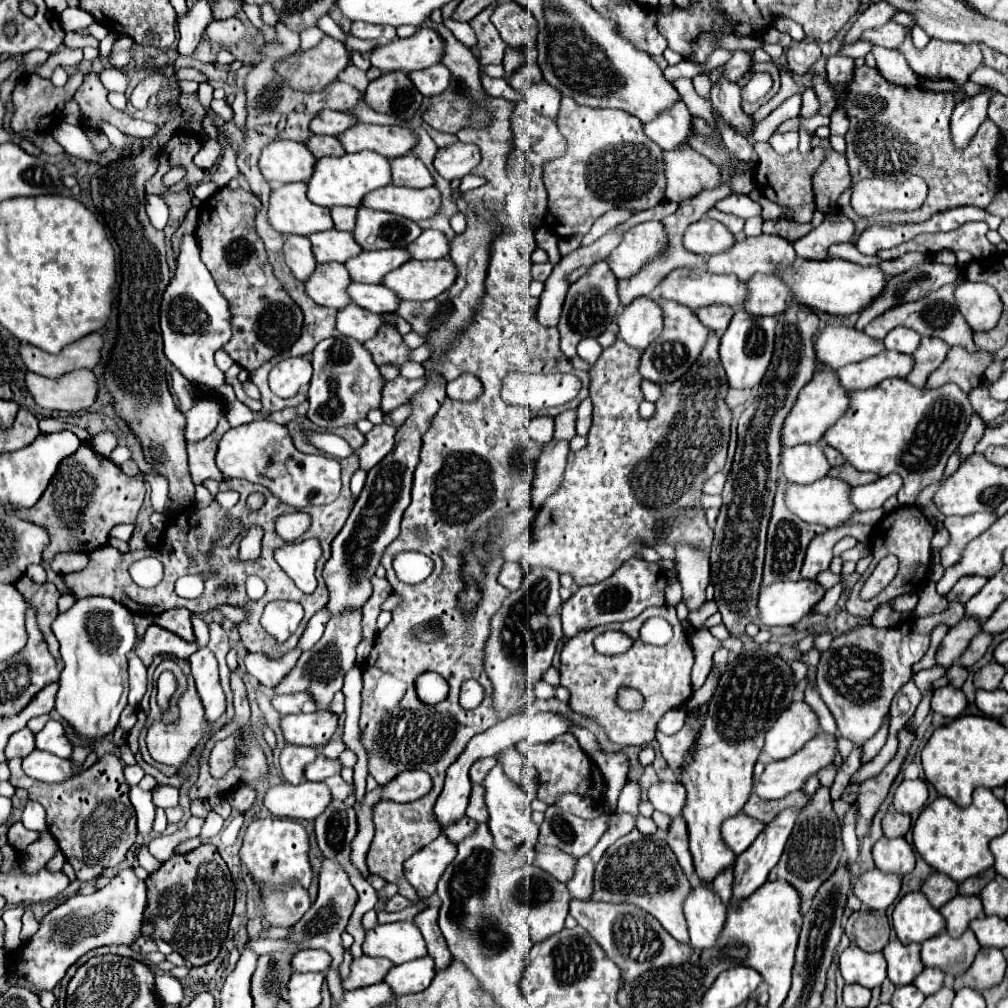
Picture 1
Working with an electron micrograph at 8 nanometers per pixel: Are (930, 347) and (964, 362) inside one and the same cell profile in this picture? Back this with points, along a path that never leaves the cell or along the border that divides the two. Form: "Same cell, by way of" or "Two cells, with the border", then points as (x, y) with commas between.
Two cells, with the border (926, 387), (928, 377), (933, 372), (935, 372), (935, 370), (938, 370), (941, 367), (941, 364), (943, 364), (943, 362), (946, 360), (950, 347)

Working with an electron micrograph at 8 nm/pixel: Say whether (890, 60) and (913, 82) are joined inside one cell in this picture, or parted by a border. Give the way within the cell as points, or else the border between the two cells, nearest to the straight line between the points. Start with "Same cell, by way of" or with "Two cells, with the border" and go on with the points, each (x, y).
Same cell, by way of (900, 72)

